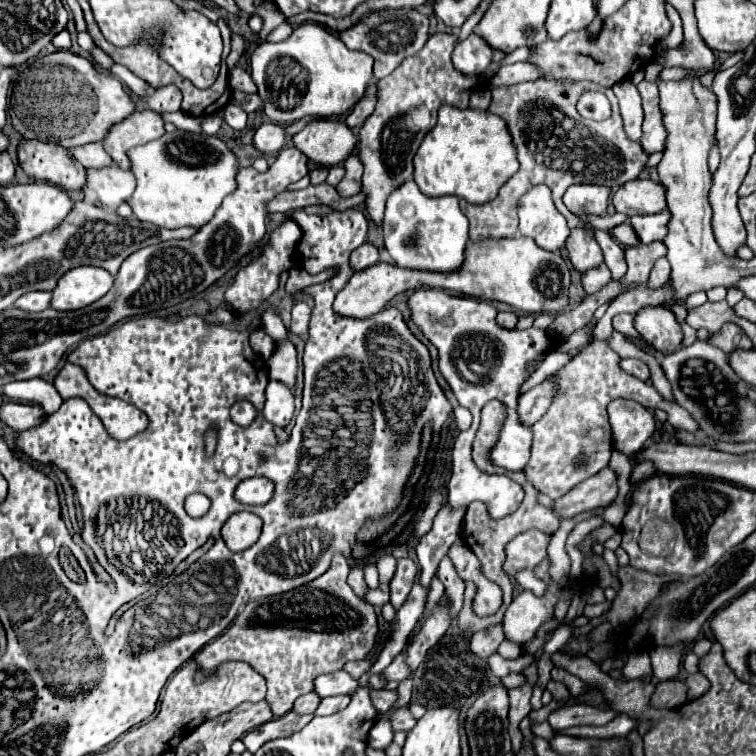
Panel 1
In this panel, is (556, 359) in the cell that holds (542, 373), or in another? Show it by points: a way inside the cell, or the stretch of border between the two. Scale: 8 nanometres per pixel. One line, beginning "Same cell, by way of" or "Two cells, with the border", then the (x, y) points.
Same cell, by way of (548, 367)

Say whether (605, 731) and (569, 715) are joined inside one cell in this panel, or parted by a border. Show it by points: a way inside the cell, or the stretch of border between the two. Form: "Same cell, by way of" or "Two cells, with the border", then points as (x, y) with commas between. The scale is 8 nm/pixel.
Two cells, with the border (563, 732), (568, 728), (573, 728), (576, 726), (604, 726), (604, 724), (608, 724), (608, 722), (614, 720), (616, 716), (619, 716), (619, 713)

